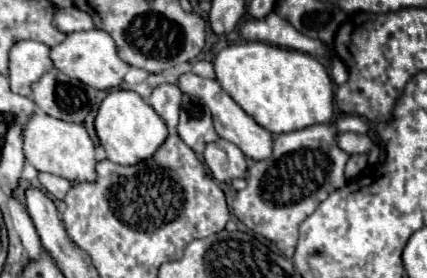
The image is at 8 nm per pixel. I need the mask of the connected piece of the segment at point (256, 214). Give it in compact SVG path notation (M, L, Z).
M332 123L310 125L306 129L282 133L274 139L274 153L266 161L256 161L248 169L248 187L236 193L232 209L236 217L254 233L276 243L282 255L292 259L298 243L300 223L336 189L346 185L344 167L350 159L338 147L338 131Z

